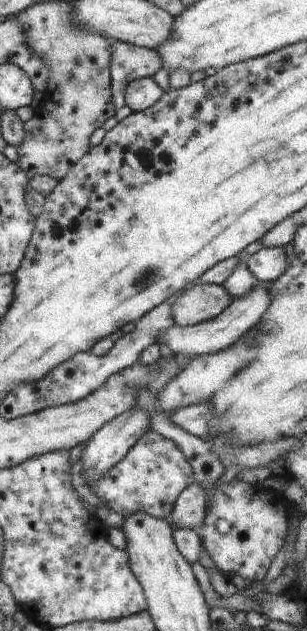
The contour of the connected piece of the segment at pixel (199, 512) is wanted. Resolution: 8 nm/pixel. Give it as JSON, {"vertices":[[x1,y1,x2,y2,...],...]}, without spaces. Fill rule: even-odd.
{"vertices":[[194,482,179,496,170,518,174,529,200,528,203,525,207,509,207,496,200,483]]}

